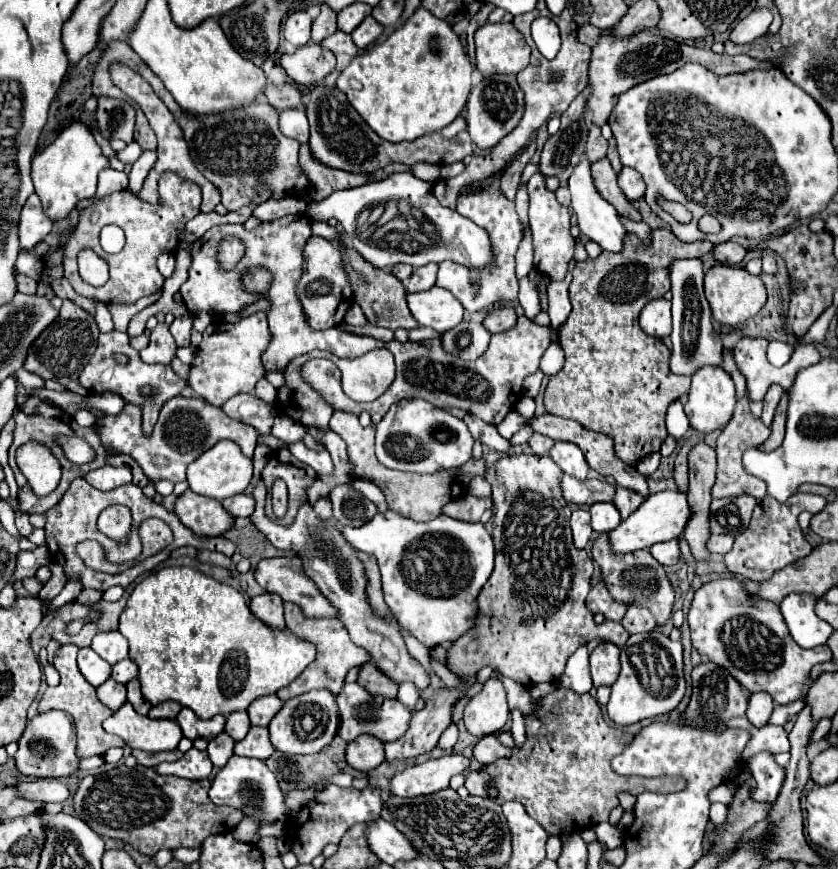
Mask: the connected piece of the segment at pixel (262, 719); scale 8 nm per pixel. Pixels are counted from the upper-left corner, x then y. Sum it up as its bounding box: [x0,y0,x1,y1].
[247,695,283,727]

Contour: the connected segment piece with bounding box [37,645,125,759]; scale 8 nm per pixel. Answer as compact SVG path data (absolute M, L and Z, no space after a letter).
M63 645L57 649L55 657L53 657L53 667L59 671L61 675L61 683L57 687L51 687L45 691L43 699L39 701L39 713L45 713L49 709L61 709L61 711L67 711L73 721L75 721L75 729L77 729L77 757L79 759L85 759L85 757L93 757L93 755L103 755L107 749L111 747L123 747L125 743L115 737L115 735L107 735L101 727L101 723L113 715L111 709L107 709L103 703L99 703L97 699L97 693L95 693L95 687L87 685L85 677L79 673L77 669L77 647L75 645Z

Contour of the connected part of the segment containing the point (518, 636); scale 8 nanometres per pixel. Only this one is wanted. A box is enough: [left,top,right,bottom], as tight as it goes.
[447,455,629,687]

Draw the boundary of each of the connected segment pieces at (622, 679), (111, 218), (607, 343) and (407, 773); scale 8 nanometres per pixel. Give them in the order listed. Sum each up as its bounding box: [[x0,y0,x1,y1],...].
[[607,631,685,725],[63,171,201,305],[545,229,711,467],[389,753,469,797]]

